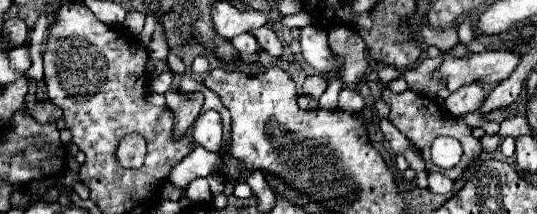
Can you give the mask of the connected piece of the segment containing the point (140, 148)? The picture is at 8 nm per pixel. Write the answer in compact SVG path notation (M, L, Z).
M129 134L121 140L117 148L117 160L125 168L141 168L145 160L145 140L139 134Z

